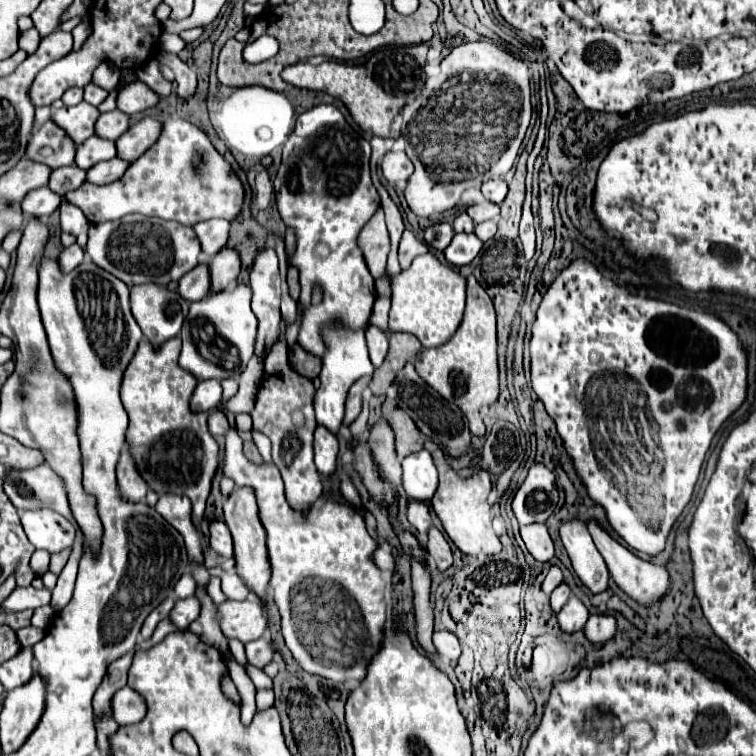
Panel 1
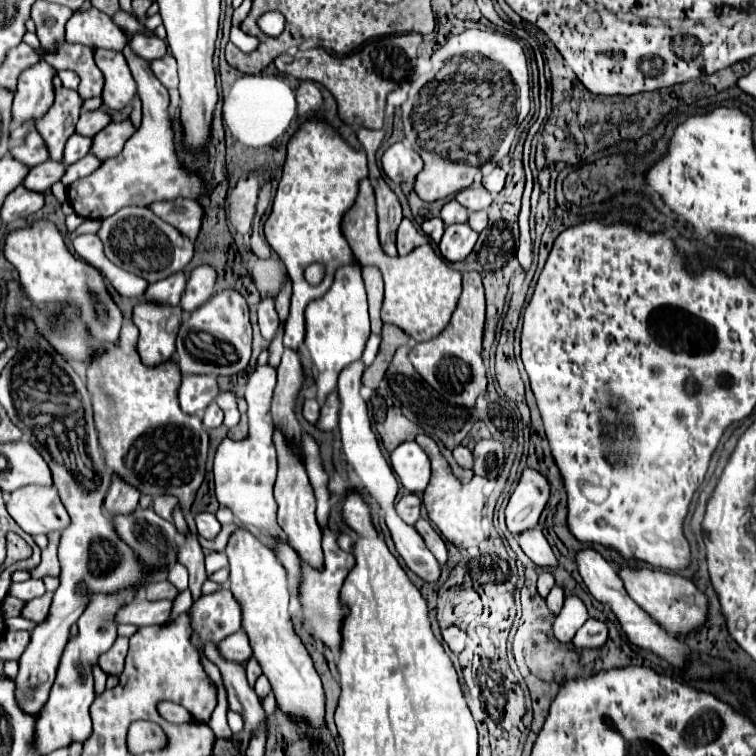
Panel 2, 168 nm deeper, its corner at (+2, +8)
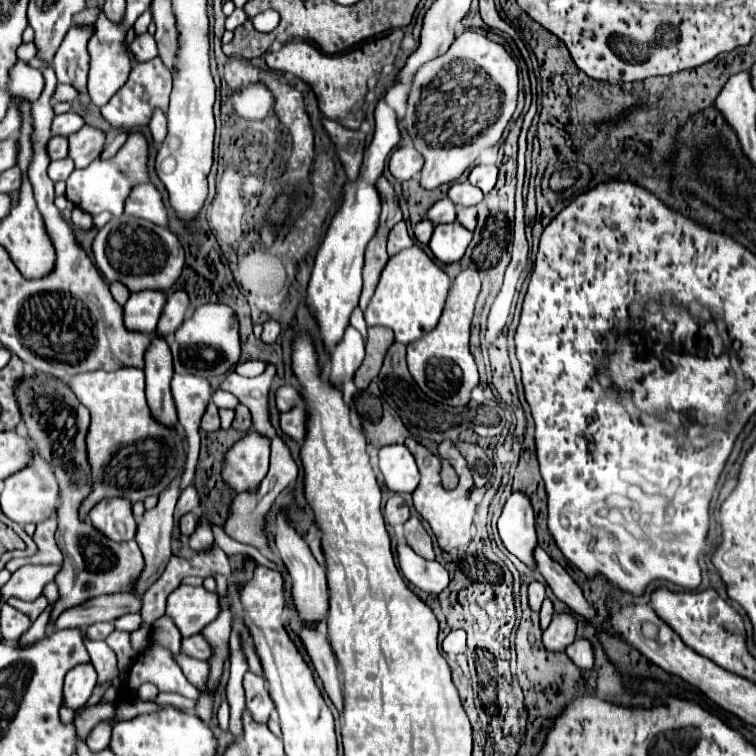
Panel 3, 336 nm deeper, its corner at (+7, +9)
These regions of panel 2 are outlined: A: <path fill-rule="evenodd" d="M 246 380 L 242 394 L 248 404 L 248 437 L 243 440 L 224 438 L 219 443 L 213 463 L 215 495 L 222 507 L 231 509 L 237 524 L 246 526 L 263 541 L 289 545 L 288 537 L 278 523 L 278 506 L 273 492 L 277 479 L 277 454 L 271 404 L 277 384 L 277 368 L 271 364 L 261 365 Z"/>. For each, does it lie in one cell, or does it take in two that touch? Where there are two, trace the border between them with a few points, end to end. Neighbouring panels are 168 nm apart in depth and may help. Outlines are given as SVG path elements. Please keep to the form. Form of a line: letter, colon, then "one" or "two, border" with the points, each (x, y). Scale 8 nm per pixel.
A: one

